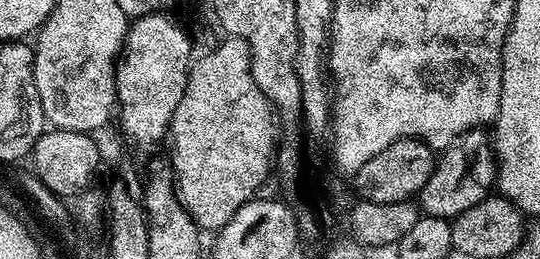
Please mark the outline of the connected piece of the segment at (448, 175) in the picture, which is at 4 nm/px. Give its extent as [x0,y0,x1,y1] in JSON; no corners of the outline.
[420,128,496,220]

